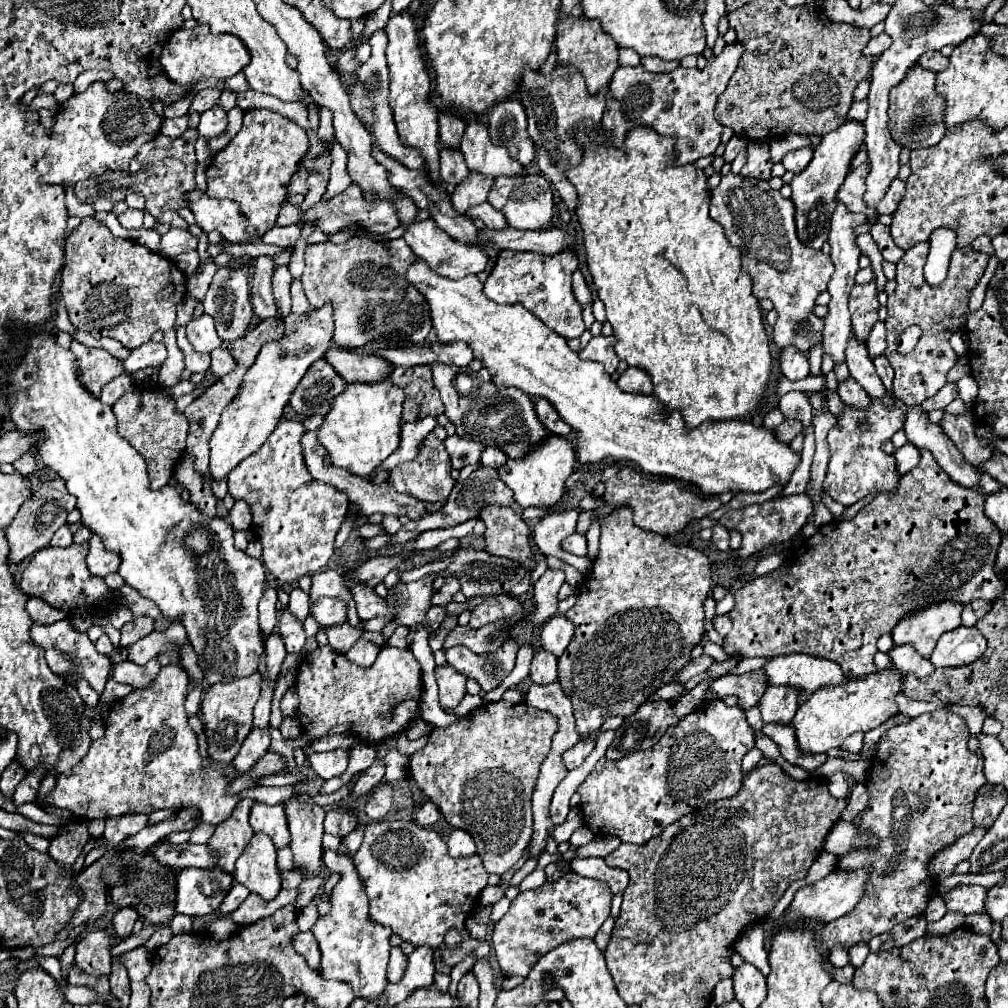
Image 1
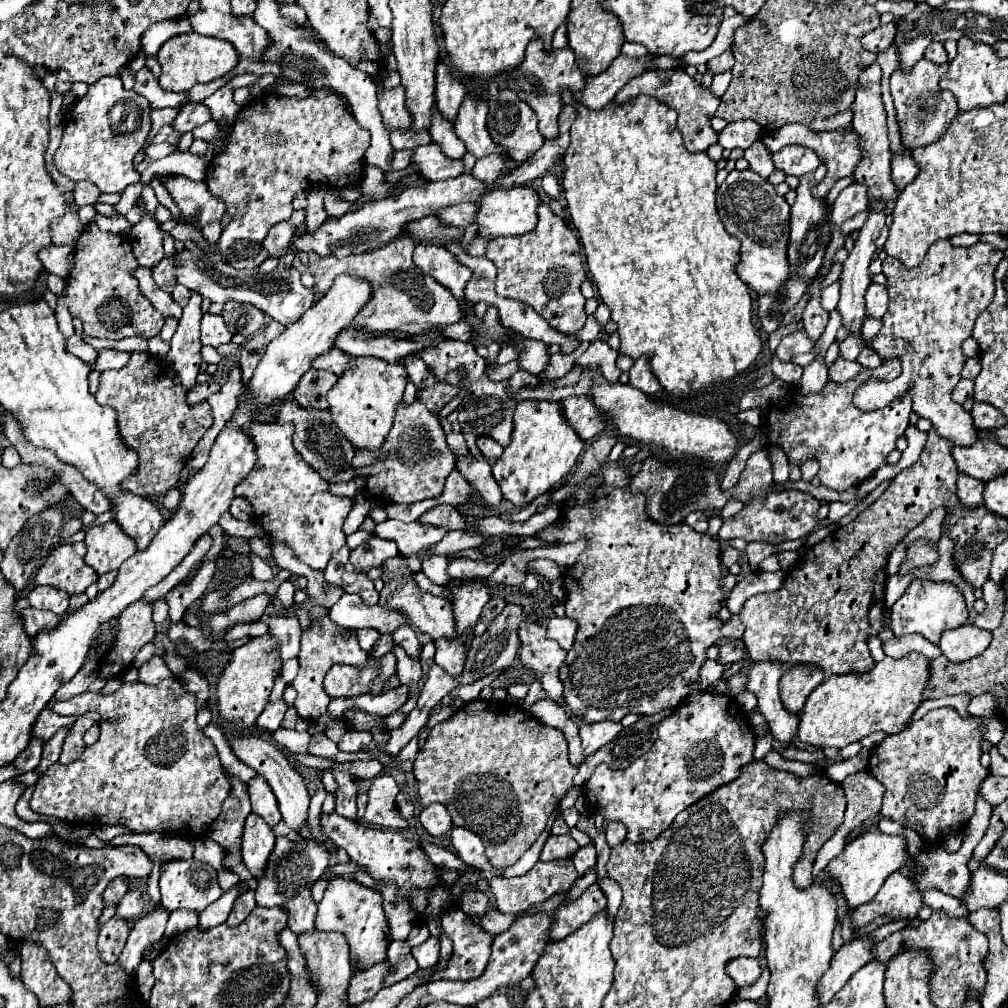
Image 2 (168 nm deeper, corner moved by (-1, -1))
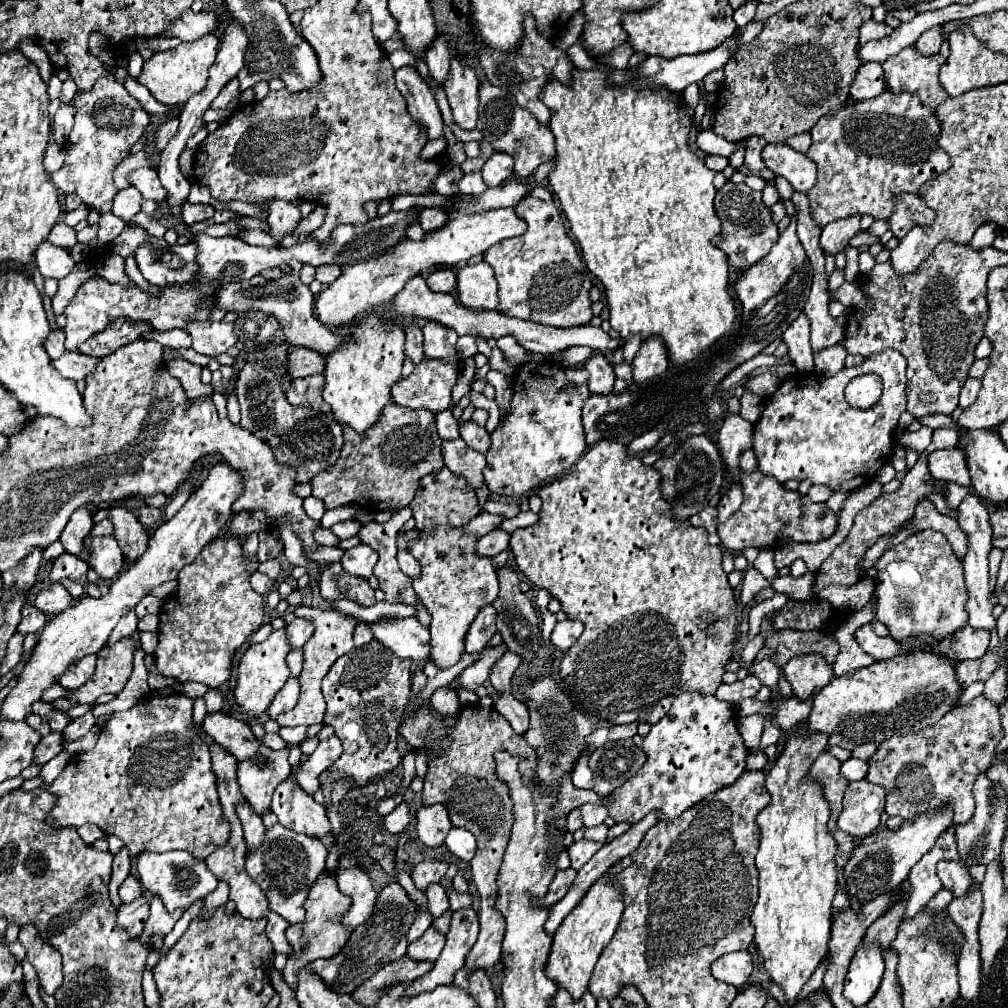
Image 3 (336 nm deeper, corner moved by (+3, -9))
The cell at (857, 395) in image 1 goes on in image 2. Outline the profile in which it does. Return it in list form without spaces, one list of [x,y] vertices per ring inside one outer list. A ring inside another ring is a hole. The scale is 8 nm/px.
[[[839,356],[837,362],[829,368],[829,380],[835,380],[837,384],[847,384],[849,380],[857,378],[859,372],[861,372],[861,364],[859,362],[849,362],[849,360],[843,360]]]

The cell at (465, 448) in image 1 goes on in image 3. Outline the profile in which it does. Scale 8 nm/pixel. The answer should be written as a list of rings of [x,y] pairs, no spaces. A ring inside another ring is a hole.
[[[451,408],[437,412],[435,420],[437,420],[437,432],[443,440],[459,438],[459,422],[457,422],[457,418],[453,418]]]

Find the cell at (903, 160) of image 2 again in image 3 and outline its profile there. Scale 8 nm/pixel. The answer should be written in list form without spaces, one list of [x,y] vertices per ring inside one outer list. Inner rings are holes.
[[[891,88],[883,90],[883,94],[871,100],[857,102],[849,98],[839,110],[821,116],[815,128],[811,128],[813,144],[807,150],[807,156],[817,164],[819,174],[817,184],[807,192],[815,220],[823,226],[855,214],[871,215],[874,220],[887,220],[895,212],[895,200],[901,194],[919,194],[925,182],[951,168],[947,152],[937,146],[937,138],[941,136],[939,126],[941,124],[935,116],[935,108],[925,108],[917,94],[893,94]]]

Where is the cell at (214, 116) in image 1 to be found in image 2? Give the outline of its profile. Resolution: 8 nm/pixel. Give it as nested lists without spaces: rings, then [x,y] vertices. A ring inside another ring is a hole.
[[[223,86],[219,88],[215,94],[211,94],[209,98],[203,100],[203,104],[211,110],[211,118],[215,122],[229,122],[233,124],[237,114],[239,114],[239,106],[233,102],[233,90]]]

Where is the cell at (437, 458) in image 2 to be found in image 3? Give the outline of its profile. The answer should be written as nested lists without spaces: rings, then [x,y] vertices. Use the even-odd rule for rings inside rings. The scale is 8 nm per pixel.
[[[389,402],[381,410],[379,420],[365,434],[357,434],[353,428],[343,426],[341,454],[333,466],[311,478],[311,494],[323,500],[327,510],[345,504],[363,504],[371,510],[399,510],[411,504],[419,478],[443,466],[435,414]]]

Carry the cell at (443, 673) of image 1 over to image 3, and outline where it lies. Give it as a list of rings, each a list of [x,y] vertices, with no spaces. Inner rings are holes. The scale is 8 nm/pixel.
[[[449,468],[423,476],[409,506],[417,522],[415,530],[419,530],[419,538],[411,540],[407,550],[421,564],[421,574],[413,580],[413,590],[431,614],[431,660],[447,668],[465,652],[463,638],[479,608],[495,600],[499,592],[497,572],[491,558],[477,554],[475,544],[479,536],[461,530],[481,512],[477,494],[463,476],[455,476]]]

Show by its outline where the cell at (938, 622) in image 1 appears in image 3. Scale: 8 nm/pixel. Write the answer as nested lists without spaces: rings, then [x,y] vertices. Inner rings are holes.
[[[921,530],[905,542],[889,548],[875,564],[875,620],[889,628],[893,640],[905,638],[935,638],[943,640],[947,634],[967,624],[965,604],[969,600],[963,562],[955,556],[951,544],[941,532]]]

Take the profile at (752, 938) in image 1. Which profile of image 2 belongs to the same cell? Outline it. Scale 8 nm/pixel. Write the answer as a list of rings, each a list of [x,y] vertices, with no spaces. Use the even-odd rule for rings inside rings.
[[[763,968],[761,976],[756,982],[748,987],[742,987],[738,989],[738,993],[735,995],[735,1000],[752,1000],[757,1001],[760,997],[766,994],[768,983],[770,978],[770,971],[768,968]]]

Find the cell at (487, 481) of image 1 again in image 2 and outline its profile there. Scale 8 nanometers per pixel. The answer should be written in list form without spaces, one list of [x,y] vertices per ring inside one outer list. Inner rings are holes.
[[[373,536],[367,544],[351,550],[351,564],[355,570],[361,568],[361,572],[369,572],[375,566],[381,566],[387,558],[397,556],[397,544],[393,540],[383,540]]]

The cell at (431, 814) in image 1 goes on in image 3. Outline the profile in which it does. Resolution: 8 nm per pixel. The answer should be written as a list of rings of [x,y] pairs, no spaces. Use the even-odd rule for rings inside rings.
[[[423,804],[417,812],[417,834],[425,846],[441,846],[447,832],[451,830],[451,820],[443,804]]]

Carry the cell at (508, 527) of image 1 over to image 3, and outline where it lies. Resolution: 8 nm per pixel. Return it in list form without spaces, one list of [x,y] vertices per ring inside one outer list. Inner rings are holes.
[[[461,438],[443,440],[441,452],[443,452],[445,466],[457,476],[465,476],[471,488],[479,488],[483,484],[485,454],[469,448]]]

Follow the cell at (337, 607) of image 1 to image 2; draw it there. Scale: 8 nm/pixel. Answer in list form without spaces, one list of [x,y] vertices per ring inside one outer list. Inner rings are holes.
[[[343,594],[333,608],[329,608],[329,618],[335,626],[347,628],[347,630],[359,630],[359,628],[375,628],[381,634],[393,632],[401,624],[409,624],[409,620],[403,614],[391,612],[391,608],[379,608],[365,606],[363,600],[355,594]]]

